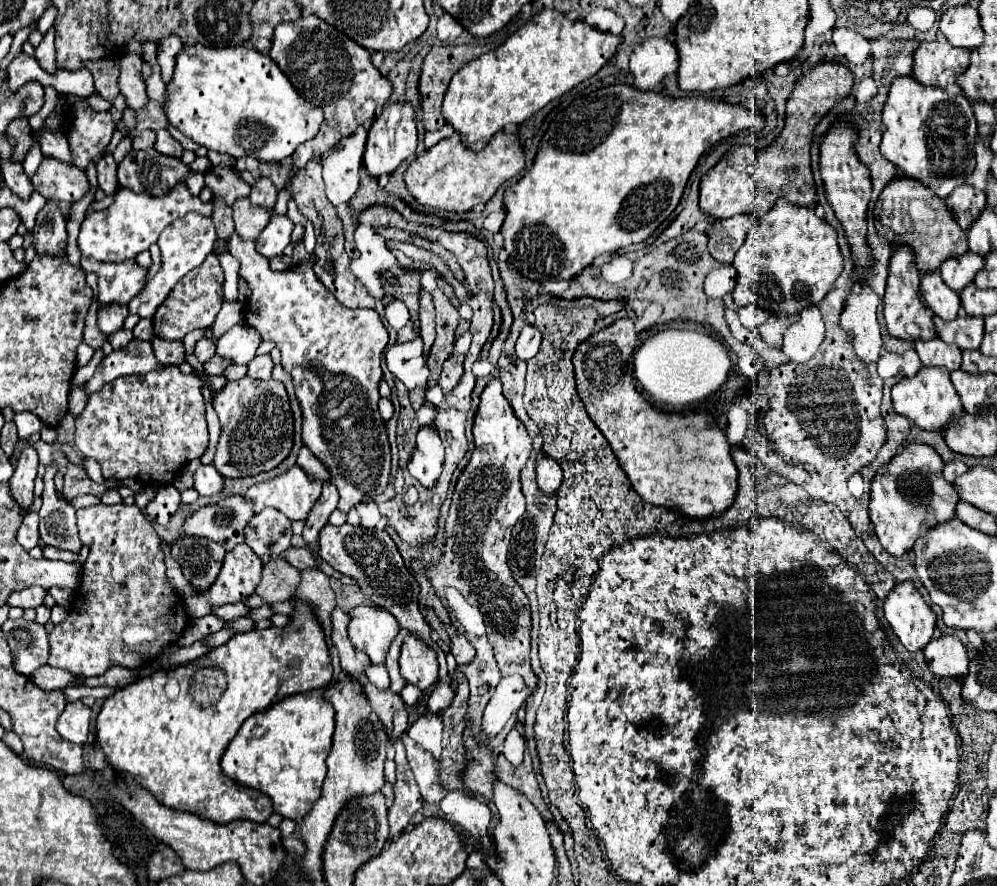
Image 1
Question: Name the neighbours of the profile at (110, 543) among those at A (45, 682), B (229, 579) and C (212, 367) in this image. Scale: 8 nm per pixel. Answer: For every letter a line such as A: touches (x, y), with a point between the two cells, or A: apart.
A: touches (61, 668)
B: touches (185, 609)
C: apart

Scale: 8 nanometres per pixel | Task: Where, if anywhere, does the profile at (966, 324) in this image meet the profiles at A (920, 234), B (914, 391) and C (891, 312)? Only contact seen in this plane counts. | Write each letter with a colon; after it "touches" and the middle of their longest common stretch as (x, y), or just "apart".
A: apart
B: apart
C: touches (934, 325)

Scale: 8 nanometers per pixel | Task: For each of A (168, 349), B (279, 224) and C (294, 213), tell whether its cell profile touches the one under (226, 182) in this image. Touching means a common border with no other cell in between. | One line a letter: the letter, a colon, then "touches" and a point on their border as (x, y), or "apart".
A: apart
B: apart
C: apart

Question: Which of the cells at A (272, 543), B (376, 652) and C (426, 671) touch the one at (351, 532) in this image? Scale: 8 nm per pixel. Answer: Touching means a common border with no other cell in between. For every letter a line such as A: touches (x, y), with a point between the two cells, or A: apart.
A: apart
B: touches (387, 612)
C: touches (431, 648)

